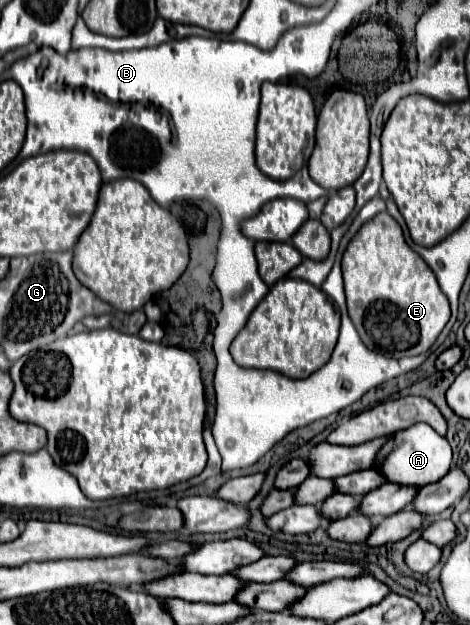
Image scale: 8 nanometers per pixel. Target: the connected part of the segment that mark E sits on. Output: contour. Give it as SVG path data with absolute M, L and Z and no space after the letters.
M380 212L366 224L362 224L362 228L350 240L342 256L342 276L344 276L348 316L354 322L360 340L366 344L366 348L374 352L390 354L390 358L418 356L436 342L436 338L440 336L442 328L450 318L448 298L442 294L434 272L406 244L400 224L394 218L390 218L388 212Z

